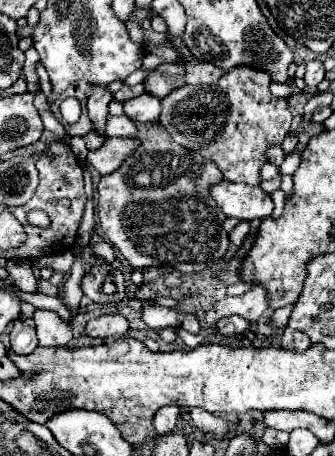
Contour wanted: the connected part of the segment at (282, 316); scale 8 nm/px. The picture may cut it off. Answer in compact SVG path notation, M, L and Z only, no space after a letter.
M292 305L282 307L282 309L276 309L274 315L272 315L272 321L270 321L270 327L272 327L272 329L284 329L286 323L288 323L290 311L292 311Z

